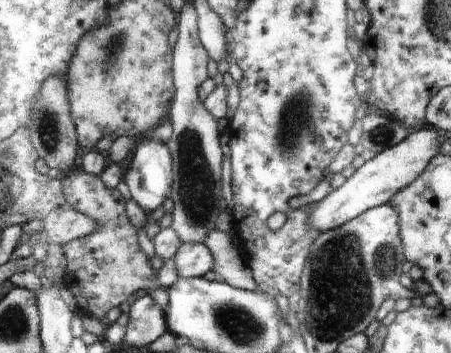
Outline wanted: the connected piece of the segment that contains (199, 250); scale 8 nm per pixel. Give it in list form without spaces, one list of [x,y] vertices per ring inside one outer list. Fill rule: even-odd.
[[[181,243],[174,263],[179,277],[203,277],[204,273],[214,269],[214,255],[204,244]]]

